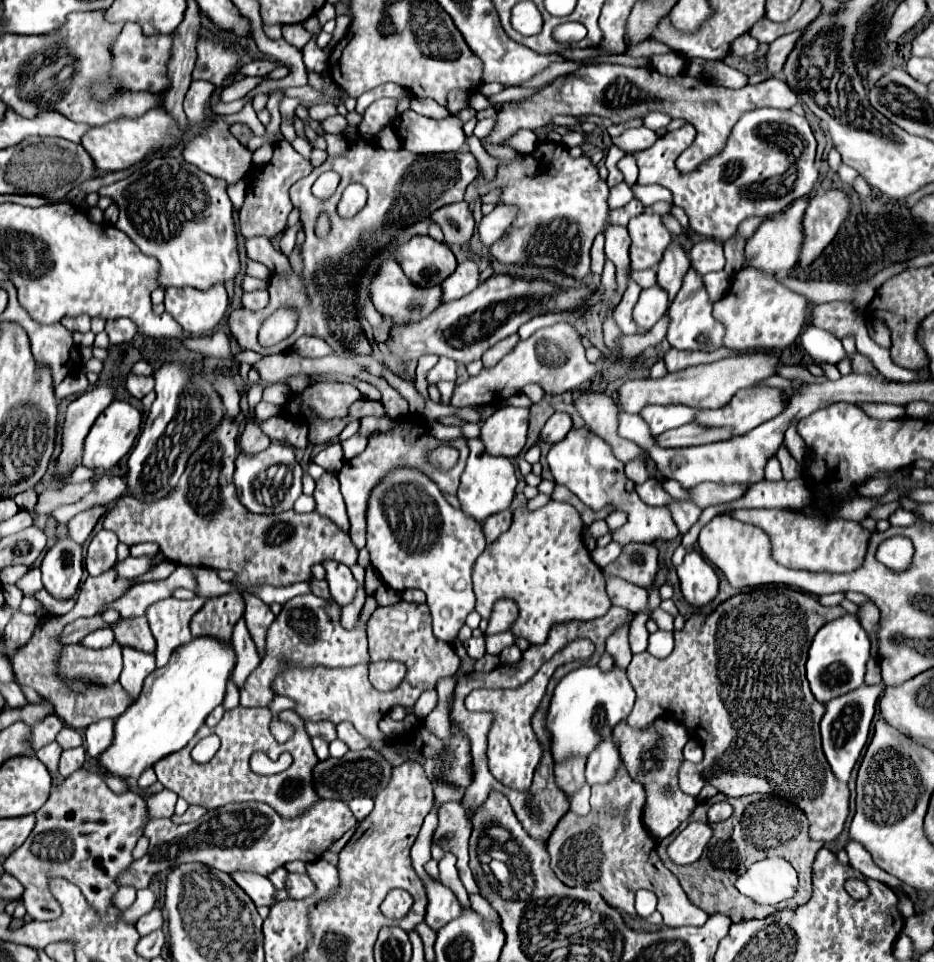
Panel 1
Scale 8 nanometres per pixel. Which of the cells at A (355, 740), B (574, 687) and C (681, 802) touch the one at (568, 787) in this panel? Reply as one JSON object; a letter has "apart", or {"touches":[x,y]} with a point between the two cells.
{"A":"apart","B":{"touches":[570,755]},"C":"apart"}

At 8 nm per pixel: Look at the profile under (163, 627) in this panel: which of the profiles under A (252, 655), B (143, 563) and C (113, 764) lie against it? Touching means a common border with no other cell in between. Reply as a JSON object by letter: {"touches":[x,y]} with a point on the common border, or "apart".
{"A":"apart","B":"apart","C":{"touches":[172,652]}}

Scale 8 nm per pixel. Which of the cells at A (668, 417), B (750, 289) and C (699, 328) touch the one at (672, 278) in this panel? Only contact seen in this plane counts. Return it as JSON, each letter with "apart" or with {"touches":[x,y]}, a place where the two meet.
{"A":"apart","B":"apart","C":{"touches":[681,285]}}

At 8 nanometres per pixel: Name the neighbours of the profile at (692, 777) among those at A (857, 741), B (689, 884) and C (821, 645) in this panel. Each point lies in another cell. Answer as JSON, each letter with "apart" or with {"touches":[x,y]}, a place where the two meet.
{"A":{"touches":[823,751]},"B":{"touches":[789,802]},"C":{"touches":[807,659]}}

